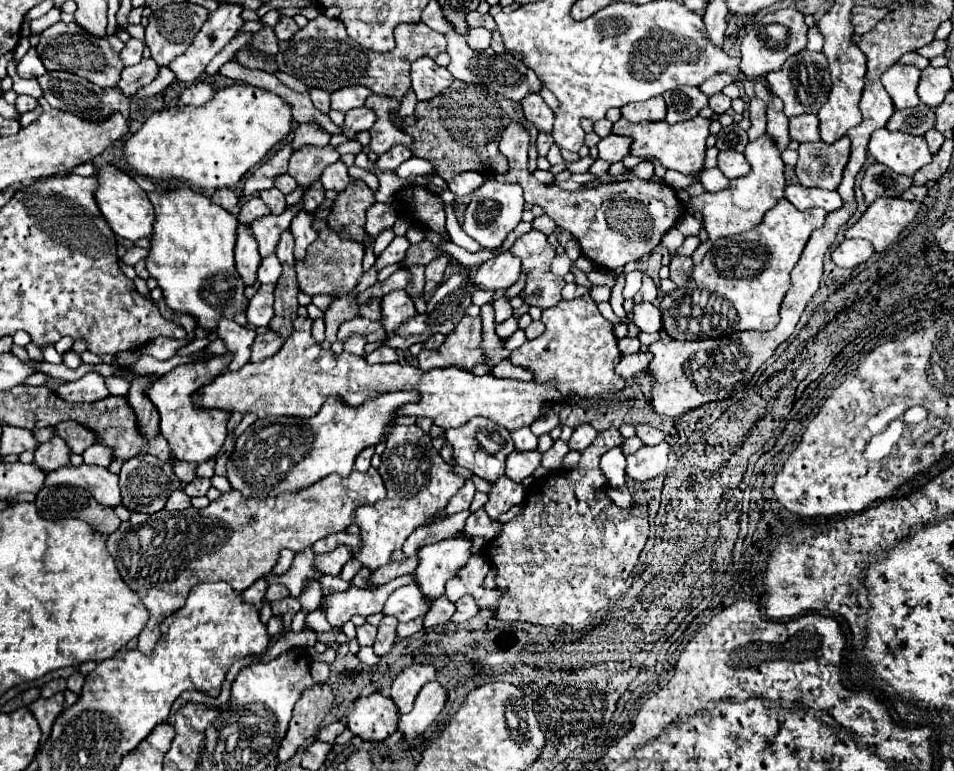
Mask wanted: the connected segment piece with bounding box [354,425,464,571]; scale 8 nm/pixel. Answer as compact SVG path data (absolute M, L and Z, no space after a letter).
M396 425L386 441L386 449L380 455L380 475L386 483L386 499L374 505L362 505L356 511L356 525L360 527L362 551L354 555L371 571L388 564L394 549L400 549L408 535L424 525L426 519L436 517L448 503L448 499L464 485L464 477L452 473L440 453L432 447L432 437L418 425Z

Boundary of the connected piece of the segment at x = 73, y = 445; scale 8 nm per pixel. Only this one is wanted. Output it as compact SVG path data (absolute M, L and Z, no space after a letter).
M64 421L54 427L54 435L62 437L72 453L82 453L90 445L94 445L94 433L74 421Z

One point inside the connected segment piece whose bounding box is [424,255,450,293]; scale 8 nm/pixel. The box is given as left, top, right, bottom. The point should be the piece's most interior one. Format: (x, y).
(434, 271)

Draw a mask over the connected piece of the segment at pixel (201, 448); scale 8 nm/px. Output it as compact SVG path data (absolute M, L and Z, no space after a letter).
M226 353L226 355L214 355L212 359L206 359L204 363L200 361L200 363L190 363L190 365L178 365L170 373L156 379L152 387L148 389L152 403L160 411L160 431L168 439L172 453L180 461L204 463L206 459L216 457L218 451L222 449L226 441L226 433L228 433L226 423L232 413L226 409L202 409L202 407L198 409L192 401L192 395L200 387L212 383L220 373L224 373L230 361L232 361L232 353Z

